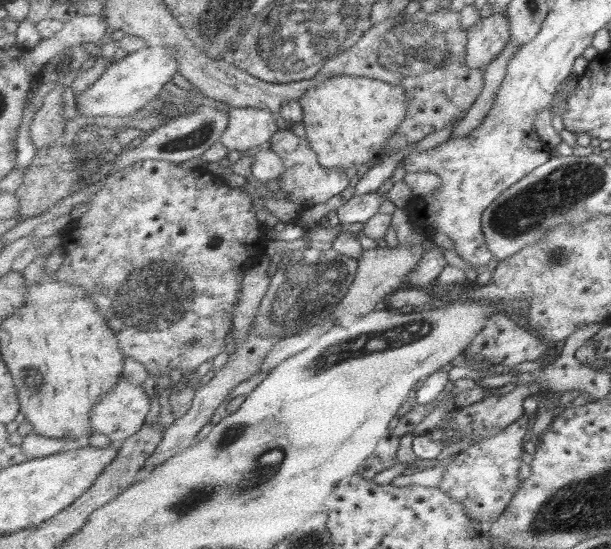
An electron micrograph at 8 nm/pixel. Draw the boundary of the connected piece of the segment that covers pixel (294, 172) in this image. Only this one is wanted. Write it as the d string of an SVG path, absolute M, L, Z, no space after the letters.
M285 129L279 130L270 142L271 150L278 154L284 161L286 171L277 184L284 193L287 193L287 199L302 206L306 210L319 203L326 203L329 199L336 197L345 189L351 186L352 179L346 177L344 169L328 169L319 163L319 156L312 149L311 144L305 136L298 137L292 131Z

